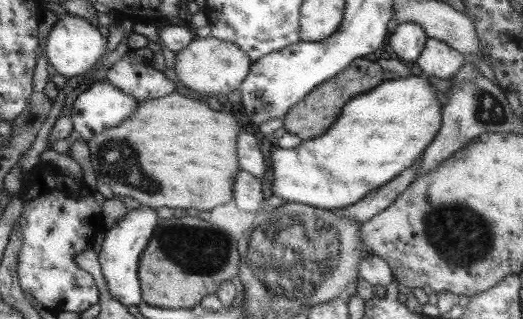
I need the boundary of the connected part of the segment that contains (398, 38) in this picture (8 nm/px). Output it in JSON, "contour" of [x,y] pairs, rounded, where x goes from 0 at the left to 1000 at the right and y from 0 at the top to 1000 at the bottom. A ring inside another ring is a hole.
{"contour":[[[769,69],[744,113],[742,160],[751,182],[778,201],[782,191],[793,188],[809,160],[816,119],[797,72]]]}

